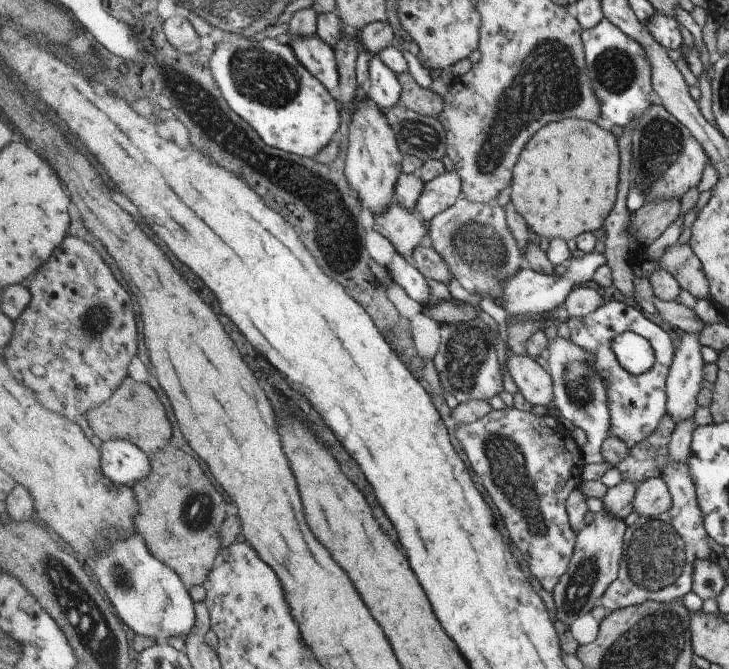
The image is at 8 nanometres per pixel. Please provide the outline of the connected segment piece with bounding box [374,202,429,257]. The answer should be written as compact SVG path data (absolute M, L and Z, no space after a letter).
M398 202L375 218L374 229L386 236L404 257L412 256L417 246L429 243L425 224Z

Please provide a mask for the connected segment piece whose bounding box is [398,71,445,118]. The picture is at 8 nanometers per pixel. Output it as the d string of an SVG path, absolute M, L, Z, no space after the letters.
M410 71L398 75L402 81L402 102L414 111L430 117L441 116L445 110L445 100L431 88L420 85Z

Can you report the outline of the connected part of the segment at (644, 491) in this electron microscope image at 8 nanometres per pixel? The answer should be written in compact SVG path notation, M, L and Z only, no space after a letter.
M661 477L647 479L637 485L634 511L639 516L657 518L672 507L674 498L670 487Z

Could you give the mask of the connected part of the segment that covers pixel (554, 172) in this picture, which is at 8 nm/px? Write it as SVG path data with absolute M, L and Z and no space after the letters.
M577 118L551 122L547 128L539 130L539 134L535 134L535 140L527 144L527 152L523 152L515 165L510 186L513 206L527 221L535 237L564 238L566 241L577 239L583 233L604 227L607 217L614 211L618 202L619 168L621 152L613 132L603 130L595 122Z

